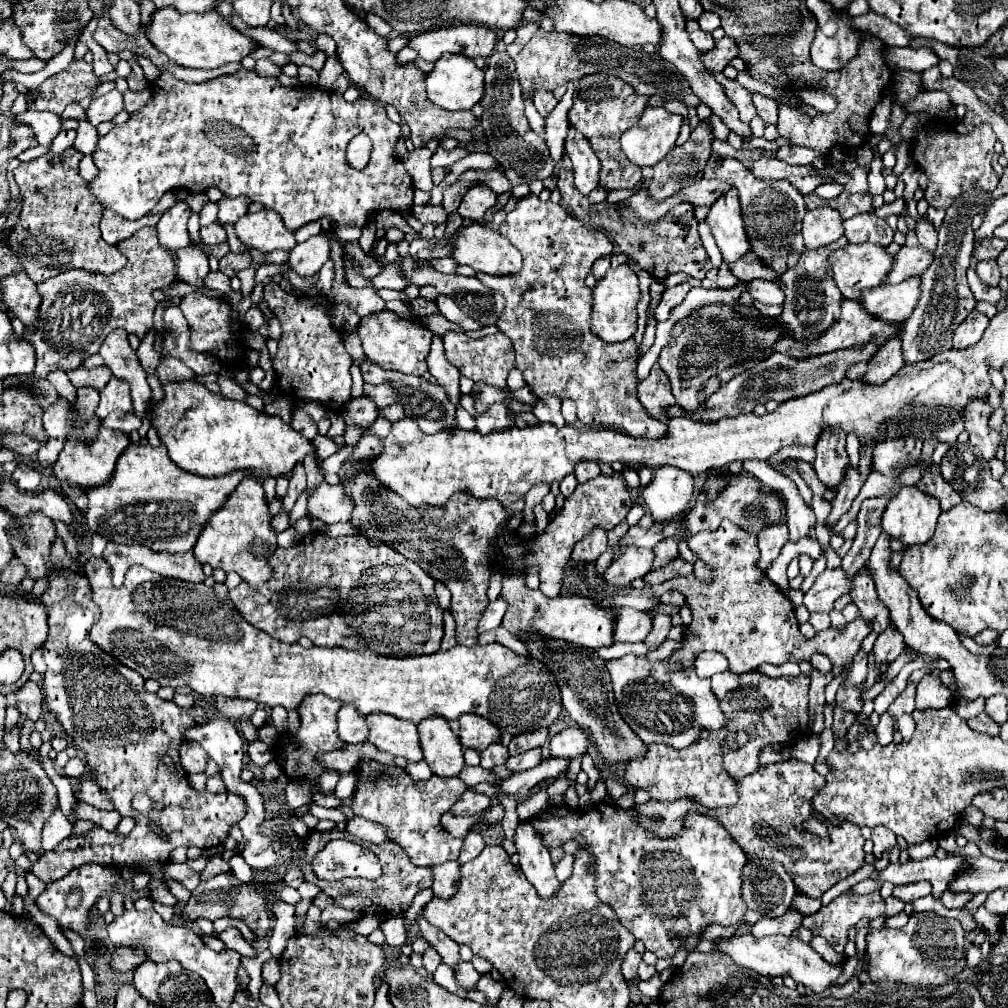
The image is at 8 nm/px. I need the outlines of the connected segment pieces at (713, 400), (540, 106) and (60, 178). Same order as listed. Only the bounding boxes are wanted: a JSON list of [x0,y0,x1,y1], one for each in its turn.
[[664,350,876,422],[532,90,558,116],[8,148,124,282]]

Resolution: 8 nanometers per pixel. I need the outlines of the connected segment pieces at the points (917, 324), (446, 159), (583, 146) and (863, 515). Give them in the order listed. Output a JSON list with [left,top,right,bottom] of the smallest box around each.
[[902,188,992,364],[430,146,468,168],[564,128,600,194],[842,496,888,580]]

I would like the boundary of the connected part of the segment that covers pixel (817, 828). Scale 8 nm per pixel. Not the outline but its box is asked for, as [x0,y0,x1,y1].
[804,818,828,838]

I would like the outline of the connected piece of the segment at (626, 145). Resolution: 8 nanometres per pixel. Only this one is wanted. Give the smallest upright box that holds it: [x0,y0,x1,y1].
[622,106,684,166]

